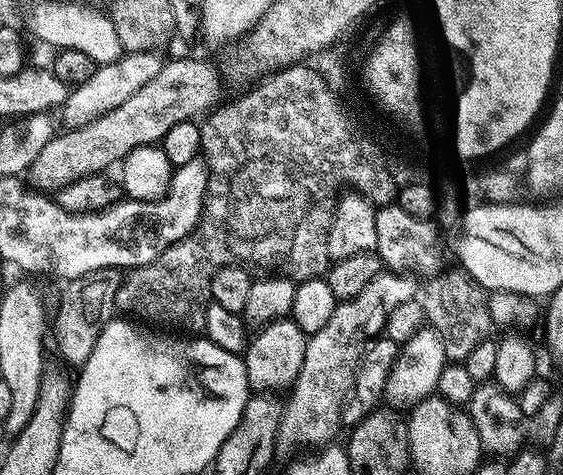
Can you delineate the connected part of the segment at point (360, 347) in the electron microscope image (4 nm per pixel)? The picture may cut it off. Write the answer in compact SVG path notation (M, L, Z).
M383 272L368 282L363 290L360 290L356 298L339 301L332 312L328 323L316 334L307 337L306 349L304 350L304 366L300 366L300 374L294 379L289 389L290 397L284 400L282 417L278 423L278 442L276 452L279 457L290 456L293 452L302 452L305 448L318 450L329 445L330 440L337 434L338 428L343 427L342 405L346 403L351 392L354 391L354 379L358 373L358 366L362 362L362 356L366 353L368 343L379 337L384 331L389 314L399 304L410 301L415 297L415 279L399 273Z

